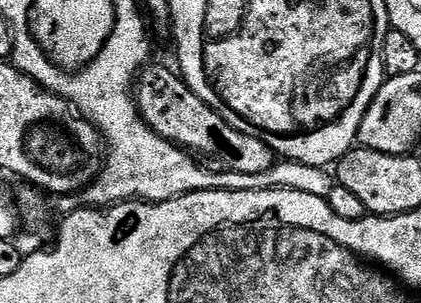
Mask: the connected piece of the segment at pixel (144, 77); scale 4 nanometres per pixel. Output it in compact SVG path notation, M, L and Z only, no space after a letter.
M147 65L139 73L132 93L142 119L164 140L182 147L183 150L195 155L203 154L206 158L215 158L222 165L219 167L232 174L256 176L274 167L274 150L268 148L264 140L256 140L256 136L236 132L236 128L232 128L232 124L224 120L224 116L217 114L212 107L204 104L204 100L200 100L200 96L191 92L190 85L181 73L174 71L173 74L166 66Z

